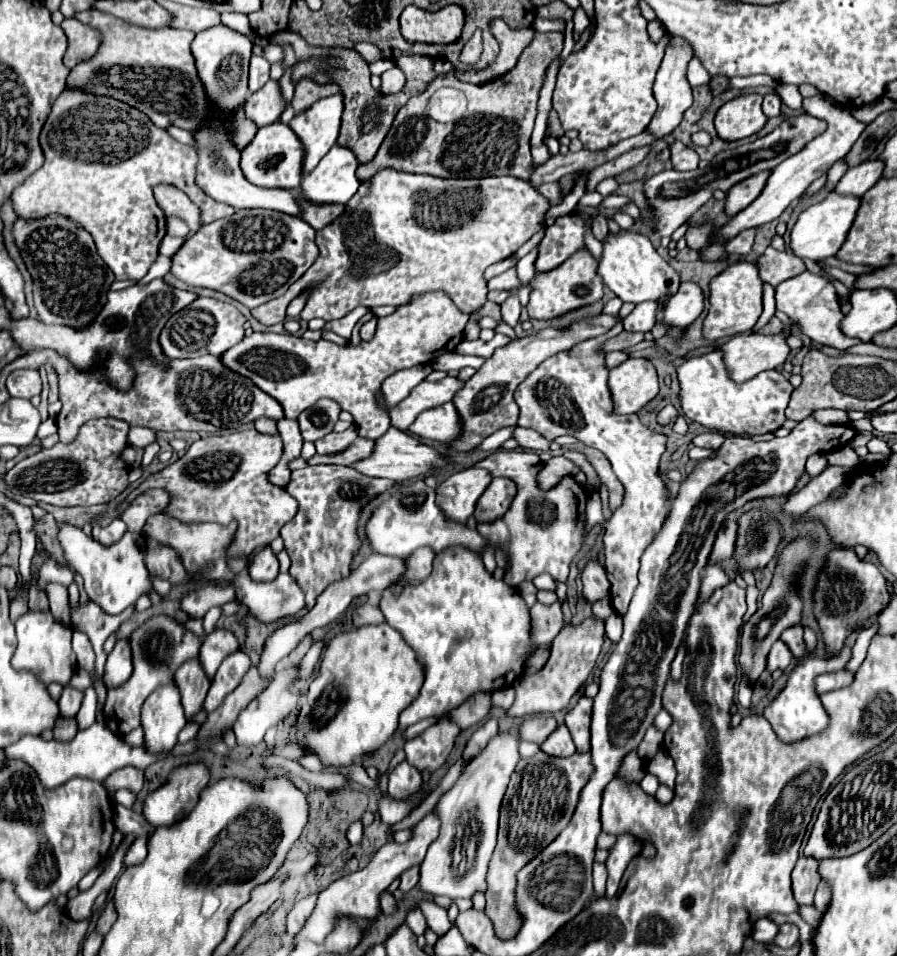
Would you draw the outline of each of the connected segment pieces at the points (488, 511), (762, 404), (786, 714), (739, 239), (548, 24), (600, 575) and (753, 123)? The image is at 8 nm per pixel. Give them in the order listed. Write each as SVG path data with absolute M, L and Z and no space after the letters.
M495 478L491 486L481 494L475 506L475 520L477 522L491 522L505 514L511 506L515 496L515 484L507 478Z
M713 350L707 356L687 358L687 362L677 368L677 378L681 384L681 408L687 418L703 424L713 432L733 432L735 436L749 438L779 430L787 420L785 408L793 392L791 382L777 370L765 370L743 384L735 384L733 380L729 380L725 364L723 360L719 360L721 356L721 352Z
M845 646L837 656L829 656L829 658L809 656L809 658L797 660L795 668L789 674L787 686L779 692L779 696L763 712L763 716L771 722L773 732L779 736L781 742L797 742L797 740L803 740L807 736L821 734L829 726L829 714L825 712L821 698L815 692L815 678L821 676L823 672L827 672L829 664L847 664L849 658L851 658L851 646Z
M757 227L753 230L747 230L747 232L741 232L739 236L735 236L729 244L727 244L727 252L729 254L739 254L739 256L747 256L751 252L751 246L753 246L753 238L757 234Z
M537 17L534 21L533 27L537 32L558 31L565 33L565 23L560 19L549 20Z
M589 562L581 572L583 582L583 596L589 602L597 602L605 596L609 596L610 583L605 576L605 568L599 562Z
M741 94L723 104L715 114L715 130L723 140L741 140L757 134L767 124L761 94Z

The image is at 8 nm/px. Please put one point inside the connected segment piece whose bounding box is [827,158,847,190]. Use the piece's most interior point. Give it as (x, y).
(838, 170)

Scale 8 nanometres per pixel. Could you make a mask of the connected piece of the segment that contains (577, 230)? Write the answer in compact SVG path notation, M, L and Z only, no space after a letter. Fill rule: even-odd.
M567 214L555 220L545 230L545 236L539 244L539 258L535 262L537 272L545 272L555 268L557 264L565 262L573 252L585 246L585 222L575 214Z

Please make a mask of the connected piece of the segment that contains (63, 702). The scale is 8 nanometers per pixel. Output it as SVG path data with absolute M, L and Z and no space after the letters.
M65 688L61 698L59 698L59 710L61 710L61 716L65 718L73 718L81 706L81 700L83 700L83 692L79 690L73 690L73 688Z

